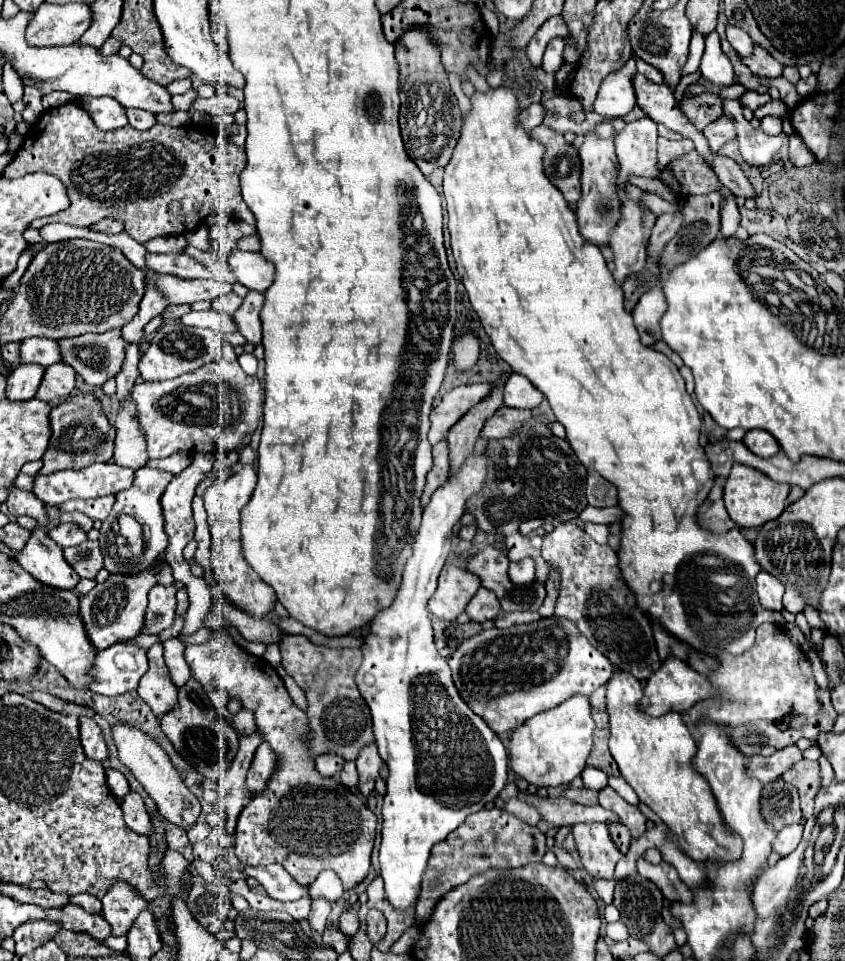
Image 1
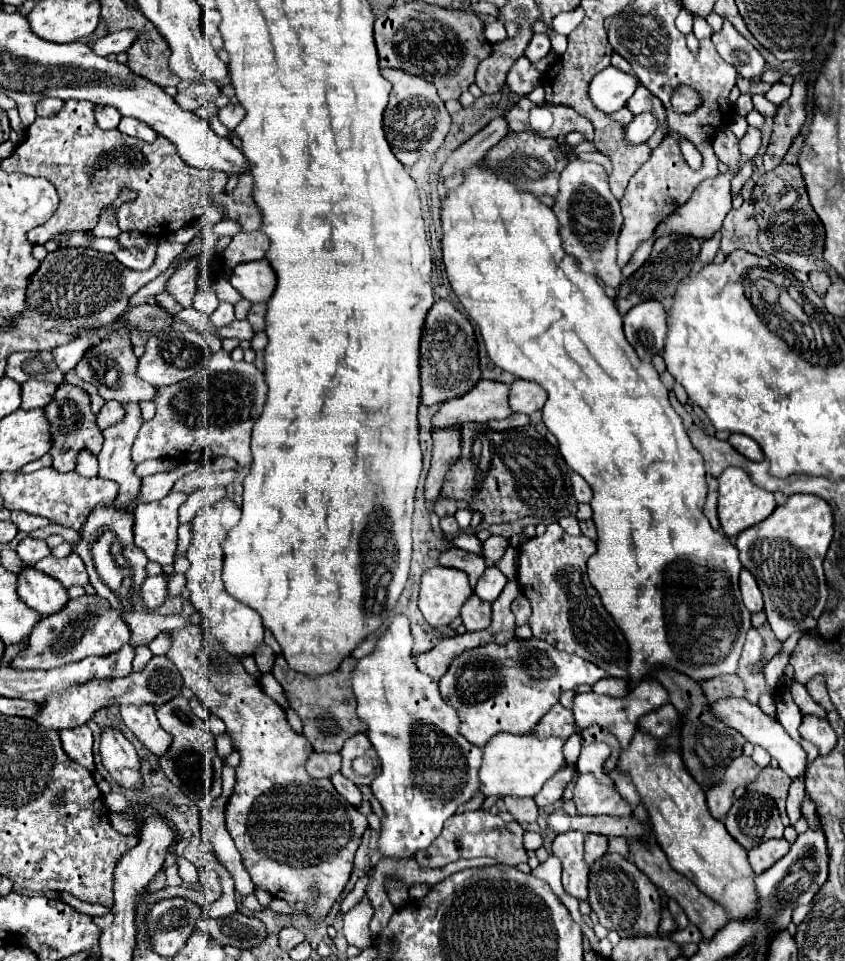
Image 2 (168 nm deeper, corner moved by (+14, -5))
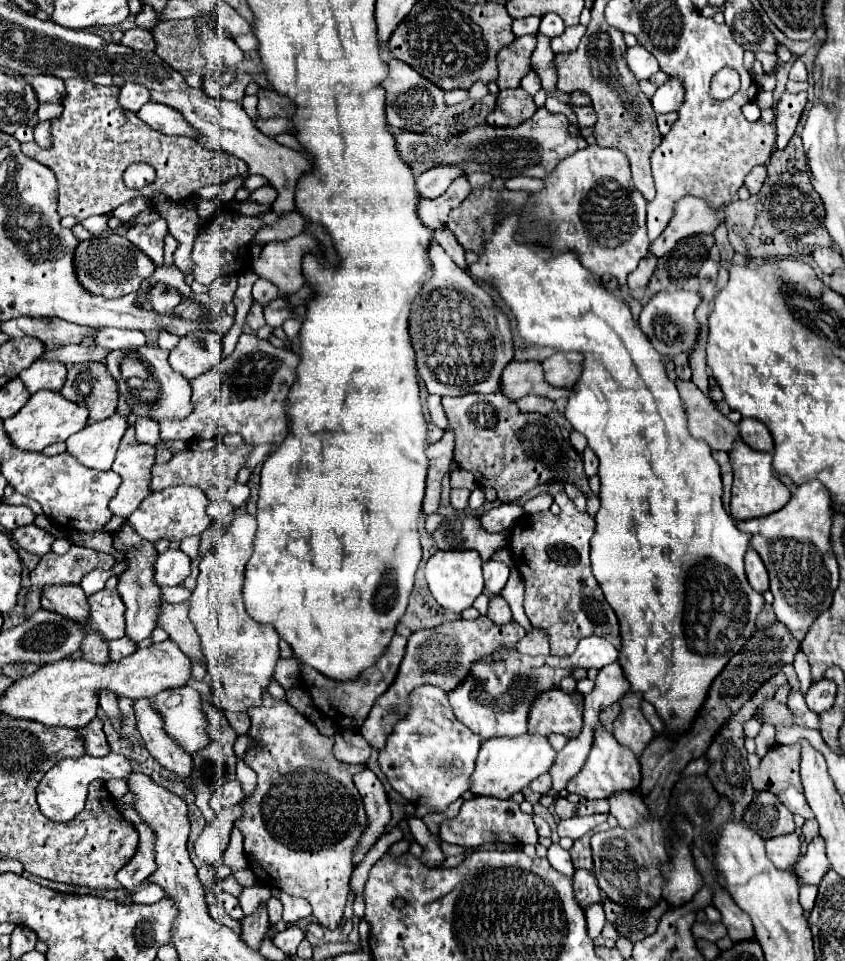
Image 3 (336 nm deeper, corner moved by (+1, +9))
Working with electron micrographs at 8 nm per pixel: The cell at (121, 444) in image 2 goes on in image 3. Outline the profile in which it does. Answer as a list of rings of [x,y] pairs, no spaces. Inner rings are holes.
[[[129,426],[121,438],[113,470],[123,478],[117,496],[109,502],[115,516],[127,518],[151,494],[151,468],[155,464],[155,446],[141,444],[135,438],[135,428]]]

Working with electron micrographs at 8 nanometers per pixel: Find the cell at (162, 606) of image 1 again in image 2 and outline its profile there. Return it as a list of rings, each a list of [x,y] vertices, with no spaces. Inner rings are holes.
[[[166,574],[148,576],[146,582],[142,584],[142,598],[144,598],[146,606],[150,610],[154,610],[160,604],[164,604],[166,596],[168,596],[168,578],[166,578]]]

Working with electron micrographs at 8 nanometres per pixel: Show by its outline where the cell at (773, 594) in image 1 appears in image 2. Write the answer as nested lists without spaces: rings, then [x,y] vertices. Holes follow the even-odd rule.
[[[746,568],[740,570],[740,592],[742,592],[744,606],[746,606],[750,612],[762,612],[762,610],[764,610],[762,592],[758,590],[758,584],[756,584],[754,576],[752,576]]]

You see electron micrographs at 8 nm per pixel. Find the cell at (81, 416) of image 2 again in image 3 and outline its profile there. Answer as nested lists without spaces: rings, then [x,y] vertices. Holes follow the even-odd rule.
[[[69,364],[67,370],[69,372],[61,394],[67,400],[83,404],[89,410],[87,426],[107,420],[117,412],[117,382],[113,380],[105,364]]]

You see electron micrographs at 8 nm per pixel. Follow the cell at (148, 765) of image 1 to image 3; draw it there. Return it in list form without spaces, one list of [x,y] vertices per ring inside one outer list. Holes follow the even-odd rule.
[[[135,826],[139,832],[139,846],[135,856],[117,872],[117,880],[123,888],[139,888],[155,870],[155,832],[145,826]]]

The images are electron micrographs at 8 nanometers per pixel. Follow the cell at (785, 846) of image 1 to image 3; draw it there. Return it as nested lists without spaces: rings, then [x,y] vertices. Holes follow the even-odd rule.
[[[795,832],[767,840],[767,856],[779,870],[789,870],[789,864],[797,860],[799,850],[801,850],[801,840]]]

